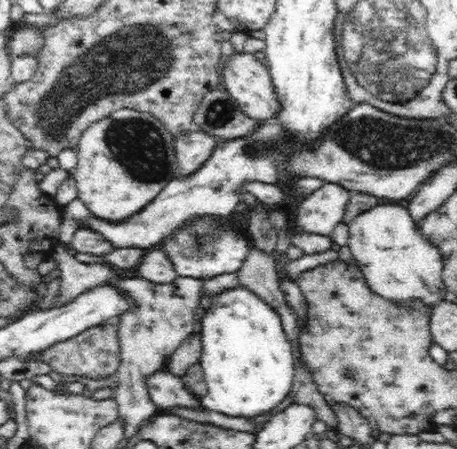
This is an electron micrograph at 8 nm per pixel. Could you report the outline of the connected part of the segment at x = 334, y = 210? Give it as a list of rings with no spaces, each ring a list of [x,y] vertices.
[[[326,183],[323,187],[317,188],[307,199],[303,199],[301,205],[297,207],[297,213],[291,218],[288,216],[289,228],[307,234],[317,234],[330,236],[333,229],[342,222],[345,207],[351,192],[339,184]]]

